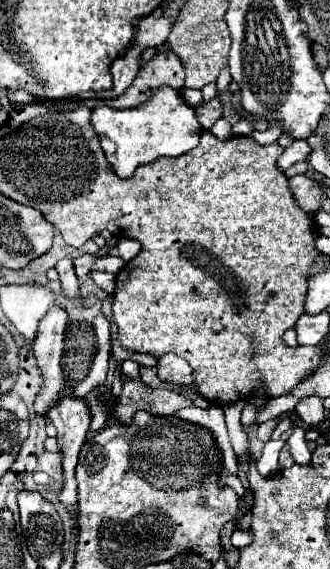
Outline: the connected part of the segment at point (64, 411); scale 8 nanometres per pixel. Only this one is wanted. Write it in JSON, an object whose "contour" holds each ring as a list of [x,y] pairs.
{"contour":[[[69,391],[63,393],[63,399],[47,411],[49,419],[57,427],[57,439],[61,445],[63,455],[63,471],[65,471],[65,485],[59,495],[61,503],[77,515],[77,481],[75,481],[75,465],[77,455],[87,439],[89,423],[91,423],[91,411],[87,411],[87,401],[73,397]]]}

